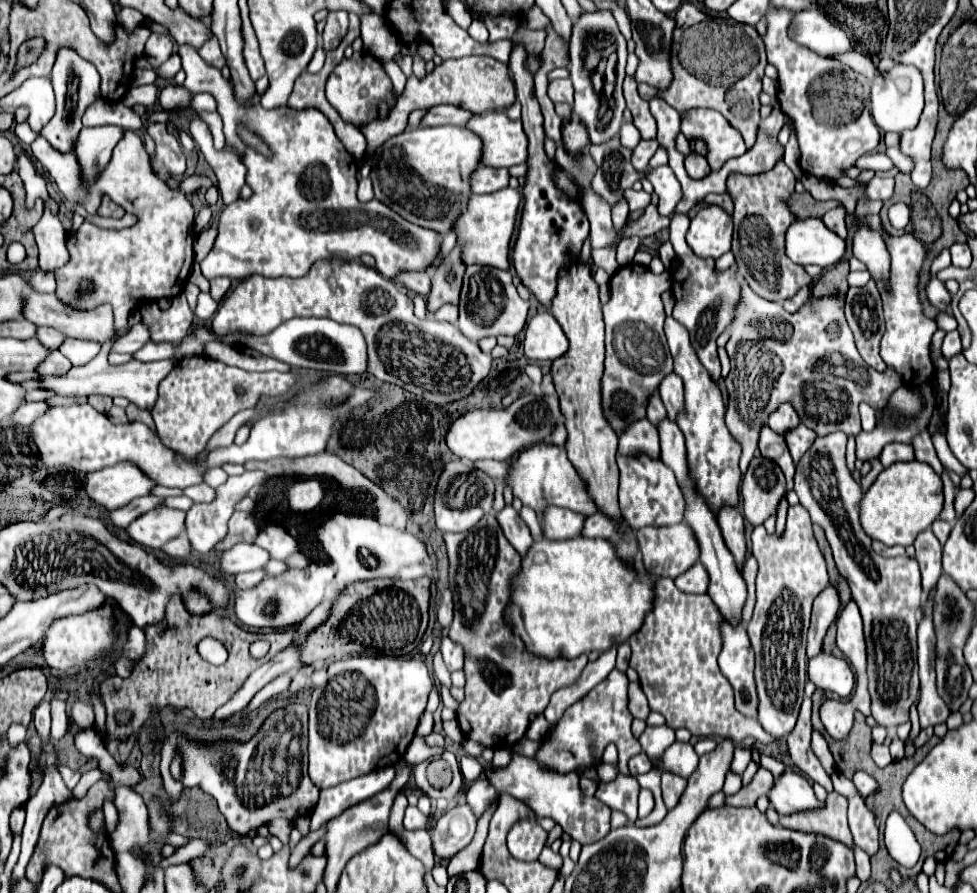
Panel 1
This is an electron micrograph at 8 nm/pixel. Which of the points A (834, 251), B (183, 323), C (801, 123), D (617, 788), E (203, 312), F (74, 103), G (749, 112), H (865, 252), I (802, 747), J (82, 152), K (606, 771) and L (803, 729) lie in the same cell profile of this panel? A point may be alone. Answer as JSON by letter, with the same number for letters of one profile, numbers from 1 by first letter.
{"A":1,"B":2,"C":3,"D":4,"E":5,"F":6,"G":7,"H":8,"I":9,"J":10,"K":11,"L":9}

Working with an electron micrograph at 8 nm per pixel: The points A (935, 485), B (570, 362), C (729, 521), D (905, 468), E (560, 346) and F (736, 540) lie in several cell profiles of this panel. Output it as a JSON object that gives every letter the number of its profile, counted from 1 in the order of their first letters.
{"A":1,"B":2,"C":3,"D":1,"E":4,"F":3}

